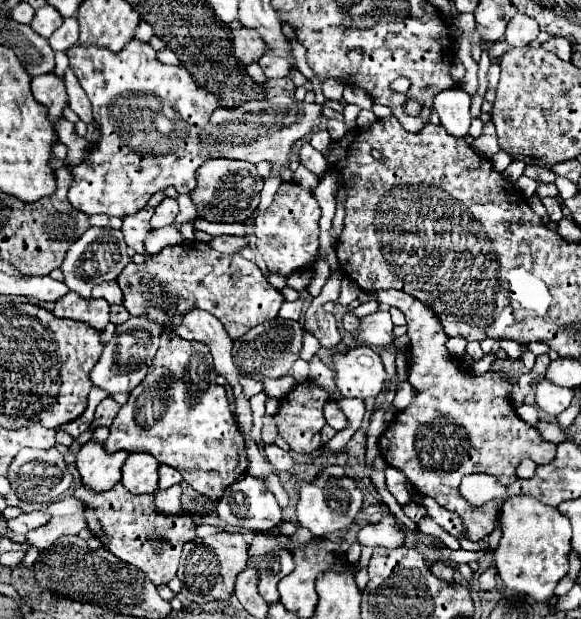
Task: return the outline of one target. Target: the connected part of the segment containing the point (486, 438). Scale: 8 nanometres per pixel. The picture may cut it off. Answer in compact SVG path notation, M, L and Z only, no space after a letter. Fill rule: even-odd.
M380 290L376 292L376 296L379 303L396 306L406 316L408 338L410 338L408 382L416 390L414 402L406 410L394 414L392 422L380 436L378 446L388 466L402 470L408 476L410 484L416 488L416 492L434 498L442 508L452 508L454 512L470 512L470 510L458 510L458 484L462 476L474 472L486 472L496 476L504 486L508 486L514 482L514 470L520 464L520 460L532 458L536 464L550 464L554 460L556 444L546 442L534 426L528 426L516 414L516 408L512 404L512 382L502 370L486 372L480 376L472 374L460 356L452 356L448 352L446 348L448 334L444 332L440 320L428 306L424 306L414 296L401 290Z

